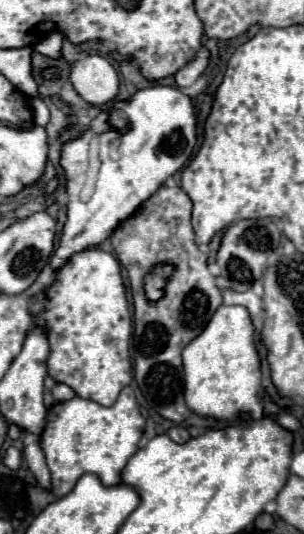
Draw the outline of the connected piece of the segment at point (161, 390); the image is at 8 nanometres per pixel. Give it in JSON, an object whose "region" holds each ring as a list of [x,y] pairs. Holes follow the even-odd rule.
{"region":[[[162,185],[150,199],[146,199],[146,203],[142,203],[142,207],[138,207],[138,211],[134,211],[134,215],[124,219],[114,229],[114,233],[110,237],[112,247],[114,247],[120,263],[126,267],[128,277],[130,277],[130,285],[132,285],[134,347],[136,347],[134,377],[136,377],[136,383],[138,383],[142,395],[146,397],[148,405],[160,417],[164,417],[168,421],[174,421],[178,425],[184,423],[190,417],[190,411],[184,403],[184,379],[182,379],[182,357],[180,357],[180,353],[192,339],[196,339],[204,331],[204,327],[212,319],[214,311],[222,305],[222,291],[216,285],[216,277],[208,271],[208,249],[198,247],[194,243],[194,231],[192,231],[190,215],[192,215],[192,201],[186,195],[186,191],[182,191],[182,187]],[[156,263],[174,263],[176,273],[166,287],[164,299],[156,305],[150,305],[146,295],[144,295],[144,289],[142,289],[142,279]]]}

